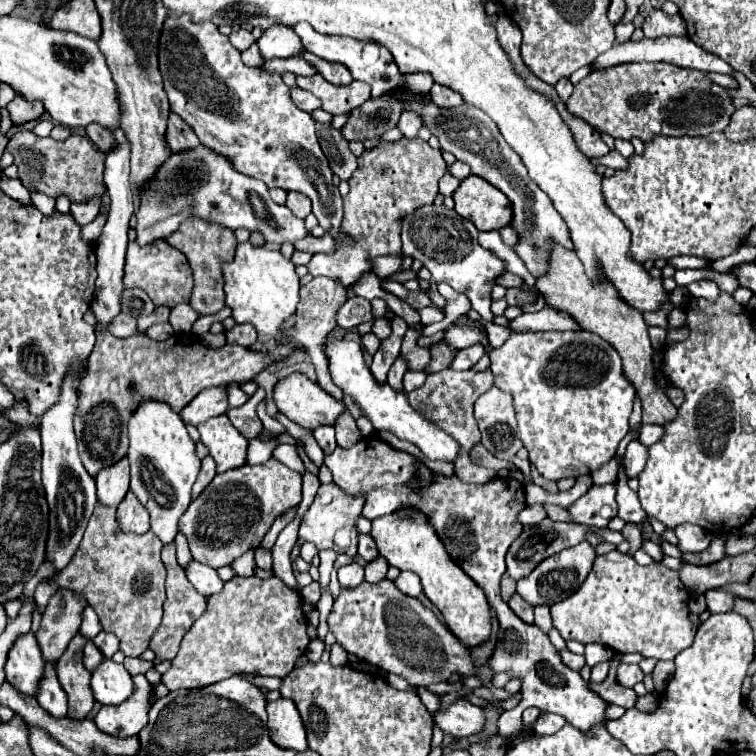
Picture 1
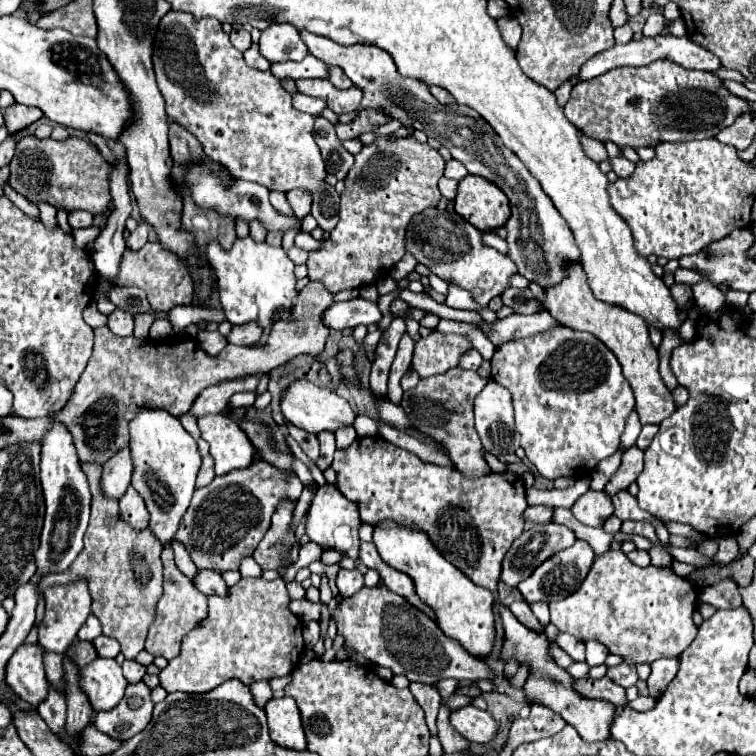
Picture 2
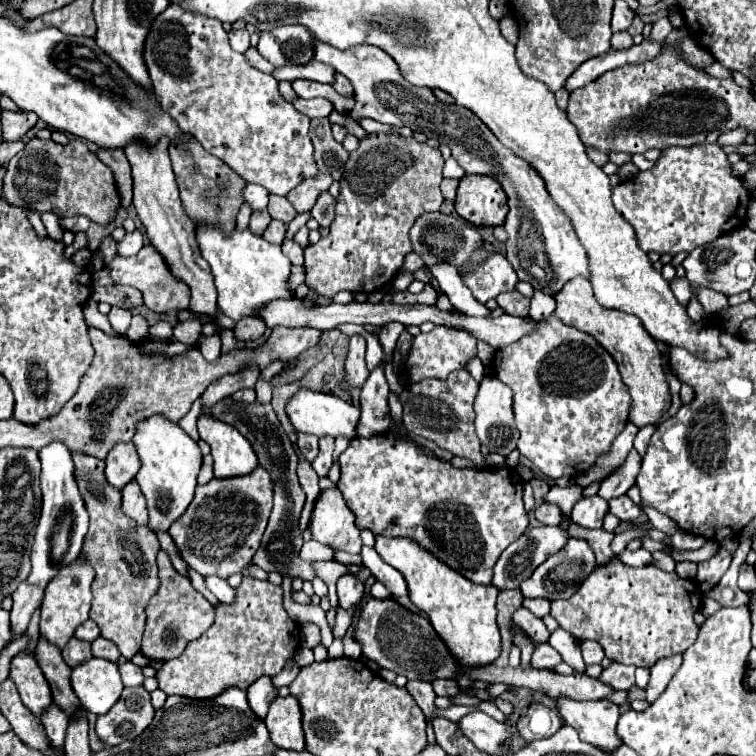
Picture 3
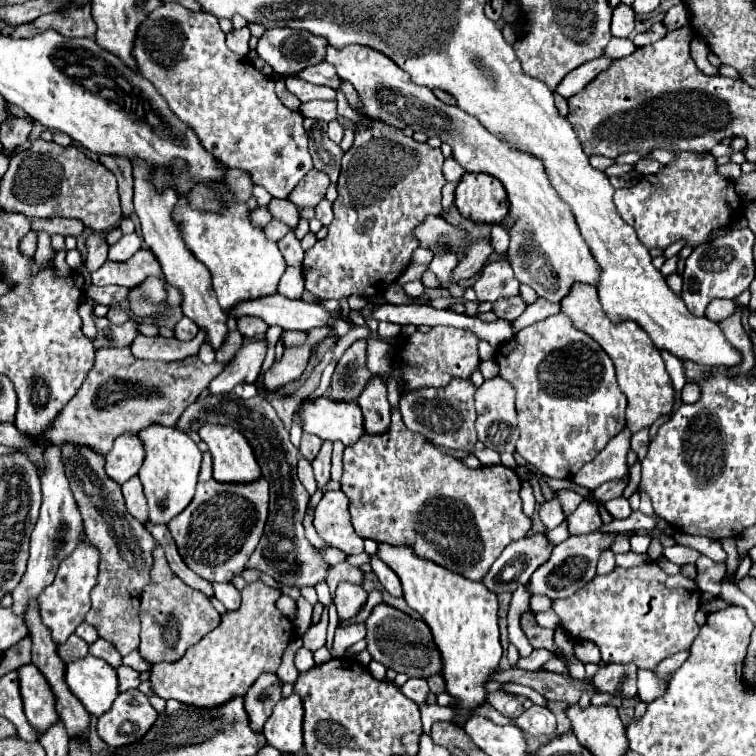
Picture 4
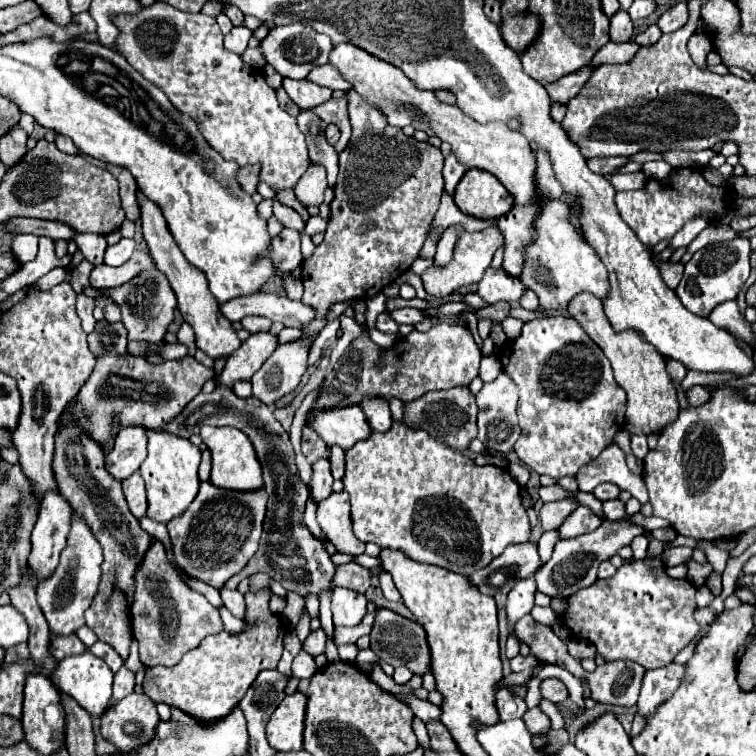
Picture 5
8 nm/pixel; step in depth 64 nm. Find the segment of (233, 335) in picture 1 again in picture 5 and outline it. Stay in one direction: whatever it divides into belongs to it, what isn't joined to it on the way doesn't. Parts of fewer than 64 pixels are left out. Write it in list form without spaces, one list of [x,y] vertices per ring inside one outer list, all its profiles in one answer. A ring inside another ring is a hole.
[[[248,316],[242,320],[242,326],[250,332],[250,334],[256,334],[256,332],[264,332],[264,330],[270,330],[272,322],[268,318],[262,318],[262,316]]]

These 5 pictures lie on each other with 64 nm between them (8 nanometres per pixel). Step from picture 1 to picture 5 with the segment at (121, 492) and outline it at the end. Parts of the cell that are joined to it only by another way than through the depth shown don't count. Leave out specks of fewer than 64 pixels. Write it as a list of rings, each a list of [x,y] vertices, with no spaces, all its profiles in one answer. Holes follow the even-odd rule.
[[[144,426],[122,428],[116,436],[114,450],[106,458],[106,470],[118,480],[128,478],[144,462],[146,444],[148,444],[148,438],[146,438]]]

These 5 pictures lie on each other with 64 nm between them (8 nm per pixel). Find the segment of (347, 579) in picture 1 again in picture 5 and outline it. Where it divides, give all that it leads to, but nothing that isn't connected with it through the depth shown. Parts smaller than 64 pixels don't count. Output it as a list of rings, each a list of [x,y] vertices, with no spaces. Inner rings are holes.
[[[334,588],[332,614],[334,626],[358,626],[366,616],[366,596],[348,588]]]

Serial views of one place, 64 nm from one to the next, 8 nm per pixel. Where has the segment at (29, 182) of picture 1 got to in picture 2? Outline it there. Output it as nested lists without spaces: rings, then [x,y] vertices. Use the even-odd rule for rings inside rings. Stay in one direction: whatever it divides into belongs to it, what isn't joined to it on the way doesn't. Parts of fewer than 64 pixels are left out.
[[[26,136],[18,142],[16,154],[10,162],[8,184],[32,204],[46,202],[56,210],[66,210],[68,214],[74,210],[104,214],[112,204],[108,186],[110,170],[110,164],[86,140],[68,138],[58,142],[54,138],[38,140],[34,136]]]

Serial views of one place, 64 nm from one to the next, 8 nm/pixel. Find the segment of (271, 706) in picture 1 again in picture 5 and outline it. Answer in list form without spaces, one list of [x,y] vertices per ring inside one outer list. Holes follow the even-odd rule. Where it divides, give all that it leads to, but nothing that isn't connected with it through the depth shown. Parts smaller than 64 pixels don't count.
[[[296,692],[292,696],[286,696],[274,710],[266,728],[268,744],[274,750],[290,752],[302,748],[306,702],[308,702],[306,694]]]

